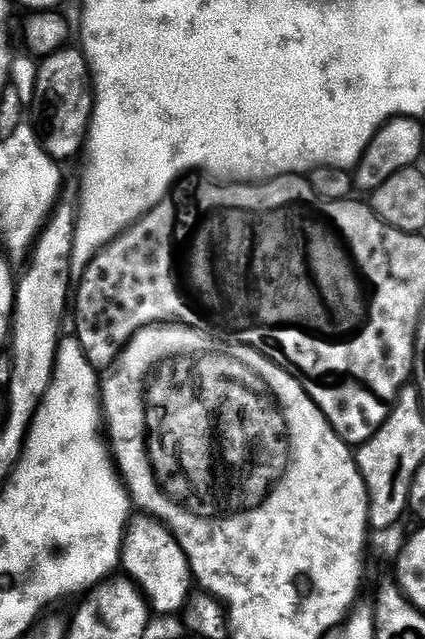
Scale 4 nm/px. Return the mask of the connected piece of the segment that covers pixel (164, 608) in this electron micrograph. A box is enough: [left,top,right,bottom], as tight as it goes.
[120,513,192,616]

